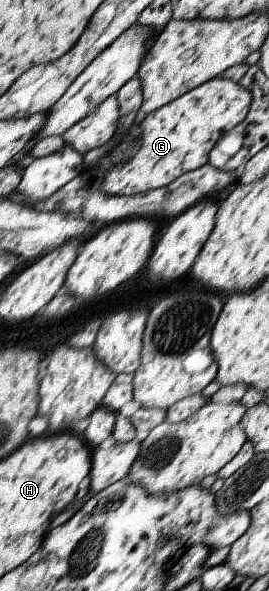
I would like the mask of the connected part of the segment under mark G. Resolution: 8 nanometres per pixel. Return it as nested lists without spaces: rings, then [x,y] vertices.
[[[215,77],[201,86],[186,92],[165,106],[148,114],[141,123],[142,133],[138,137],[138,151],[128,161],[122,161],[104,174],[101,188],[111,196],[129,196],[167,186],[176,178],[208,163],[209,153],[215,143],[232,128],[245,120],[250,111],[252,92],[234,80]]]

